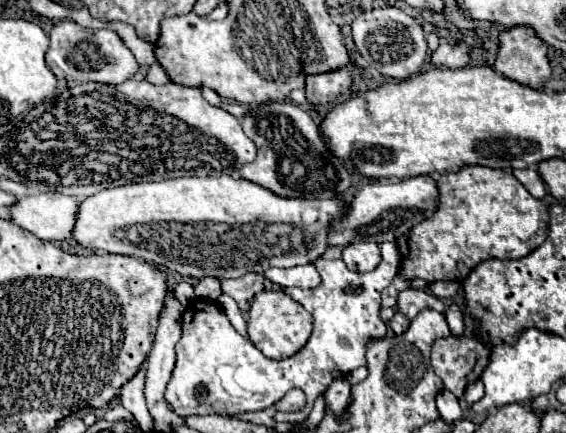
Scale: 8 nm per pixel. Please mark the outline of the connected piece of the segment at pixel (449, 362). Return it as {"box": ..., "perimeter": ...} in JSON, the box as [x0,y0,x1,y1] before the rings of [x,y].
{"box":[430,316,491,398],"perimeter":[[[465,316],[465,332],[461,336],[451,336],[438,339],[432,346],[430,361],[435,374],[443,380],[445,390],[453,392],[457,398],[463,398],[465,388],[473,382],[477,382],[481,378],[481,372],[485,370],[485,366],[489,364],[489,356],[491,356],[491,346],[485,344],[479,336],[477,336],[477,320],[473,316]]]}

